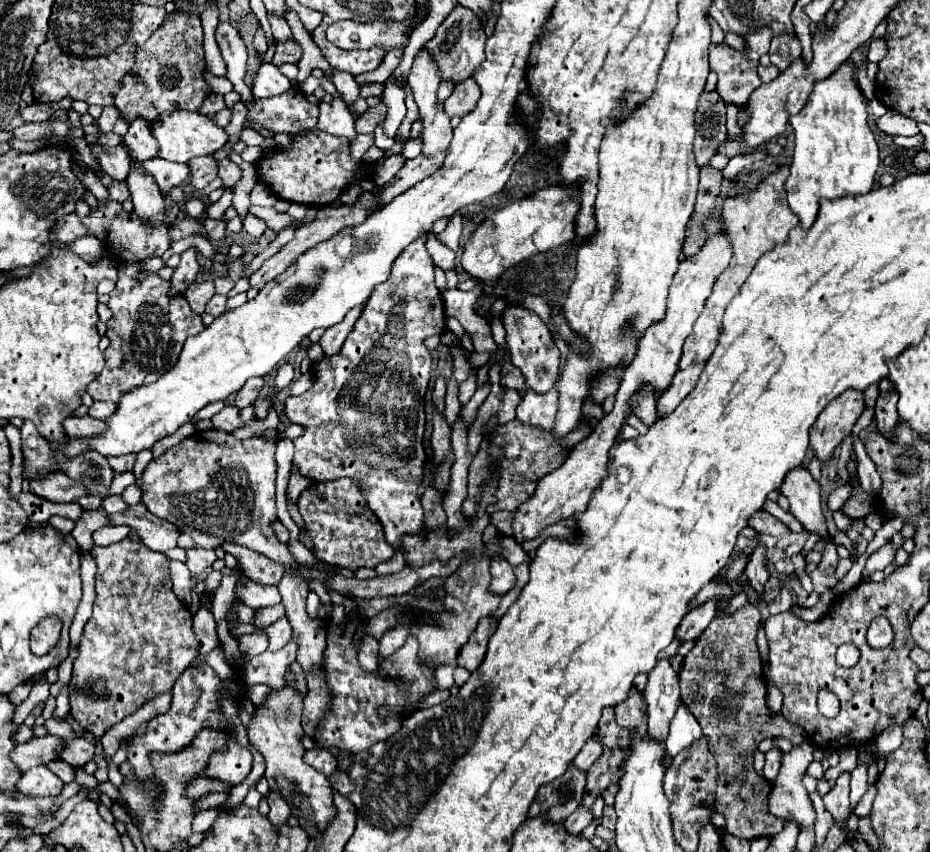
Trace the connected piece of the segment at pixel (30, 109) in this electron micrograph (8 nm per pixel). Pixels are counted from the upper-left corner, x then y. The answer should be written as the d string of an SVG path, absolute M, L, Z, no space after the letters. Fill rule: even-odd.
M63 98L61 102L37 102L37 104L31 104L31 106L25 106L21 108L21 116L25 122L43 122L43 120L49 120L53 116L55 110L59 108L71 108L73 100L71 98Z

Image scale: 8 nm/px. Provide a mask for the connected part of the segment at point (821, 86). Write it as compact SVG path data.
M841 64L829 78L815 82L805 106L789 122L795 132L795 152L785 190L789 208L799 216L801 228L809 230L817 218L821 198L867 194L873 190L881 164L875 136L867 126L865 96L853 80L853 68Z

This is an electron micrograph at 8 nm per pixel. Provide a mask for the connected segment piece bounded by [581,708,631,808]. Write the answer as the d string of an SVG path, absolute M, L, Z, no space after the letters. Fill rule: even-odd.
M607 708L599 720L597 742L601 742L603 754L601 754L601 758L597 758L597 762L587 772L585 796L581 802L585 808L591 808L595 798L601 796L601 792L607 786L615 784L621 778L621 774L623 774L621 766L629 754L631 732L617 724L613 708Z

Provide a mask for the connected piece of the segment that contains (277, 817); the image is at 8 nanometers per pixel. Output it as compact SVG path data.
M269 792L269 796L267 796L267 800L269 800L269 820L273 822L273 824L287 824L287 820L289 820L289 816L291 816L291 810L289 810L289 806L285 804L285 800L279 796L279 794L275 794L275 792Z

